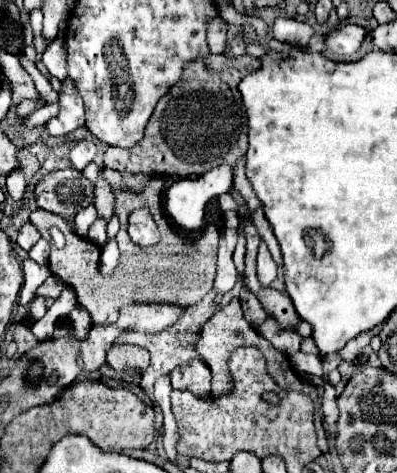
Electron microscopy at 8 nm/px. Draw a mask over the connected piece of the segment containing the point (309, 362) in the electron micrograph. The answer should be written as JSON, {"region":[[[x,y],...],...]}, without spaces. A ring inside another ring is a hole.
{"region":[[[295,353],[293,357],[289,357],[291,365],[299,371],[299,373],[309,373],[309,375],[317,375],[323,377],[323,369],[321,369],[321,359],[317,355],[307,355],[307,353]]]}

